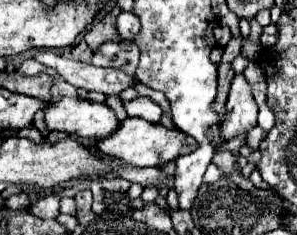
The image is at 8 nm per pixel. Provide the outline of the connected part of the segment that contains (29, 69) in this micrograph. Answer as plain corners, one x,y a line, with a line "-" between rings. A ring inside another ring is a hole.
28,59
24,61
17,71
21,75
26,75
26,76
34,76
42,72
50,73
47,67
45,67
44,65
33,59

